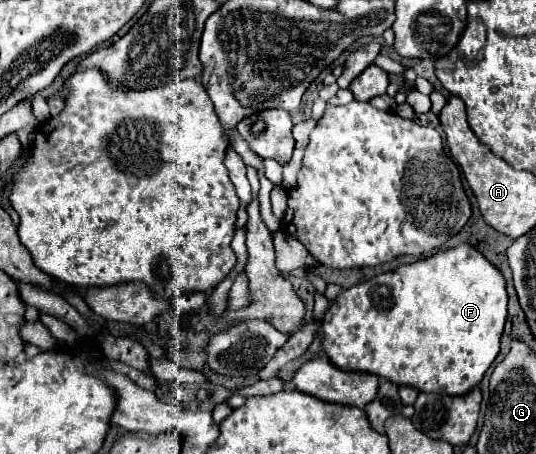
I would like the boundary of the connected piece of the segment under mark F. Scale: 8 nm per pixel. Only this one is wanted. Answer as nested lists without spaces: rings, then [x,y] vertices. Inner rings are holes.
[[[462,243],[344,289],[322,321],[322,347],[330,361],[342,369],[374,373],[418,391],[464,395],[482,381],[496,359],[506,317],[508,293],[504,275],[498,267],[492,267],[476,247]]]

